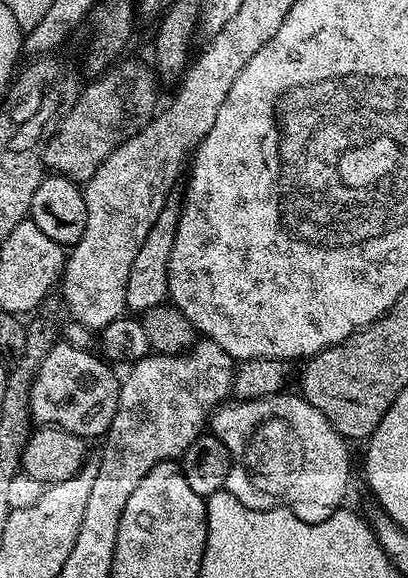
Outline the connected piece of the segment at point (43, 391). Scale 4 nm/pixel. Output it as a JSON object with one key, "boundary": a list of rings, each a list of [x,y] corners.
{"boundary":[[[64,340],[56,341],[35,369],[35,379],[31,381],[32,423],[40,427],[59,426],[84,440],[92,440],[98,434],[99,437],[106,435],[119,407],[121,378],[110,370],[111,366],[98,353],[91,353],[90,349],[82,350]]]}

